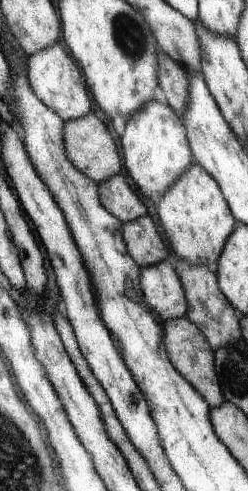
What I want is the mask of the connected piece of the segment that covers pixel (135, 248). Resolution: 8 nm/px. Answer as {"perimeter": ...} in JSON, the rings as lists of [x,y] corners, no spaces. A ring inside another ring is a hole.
{"perimeter":[[[150,215],[126,221],[123,227],[125,243],[129,254],[141,267],[161,263],[168,258],[168,246],[156,230]]]}

